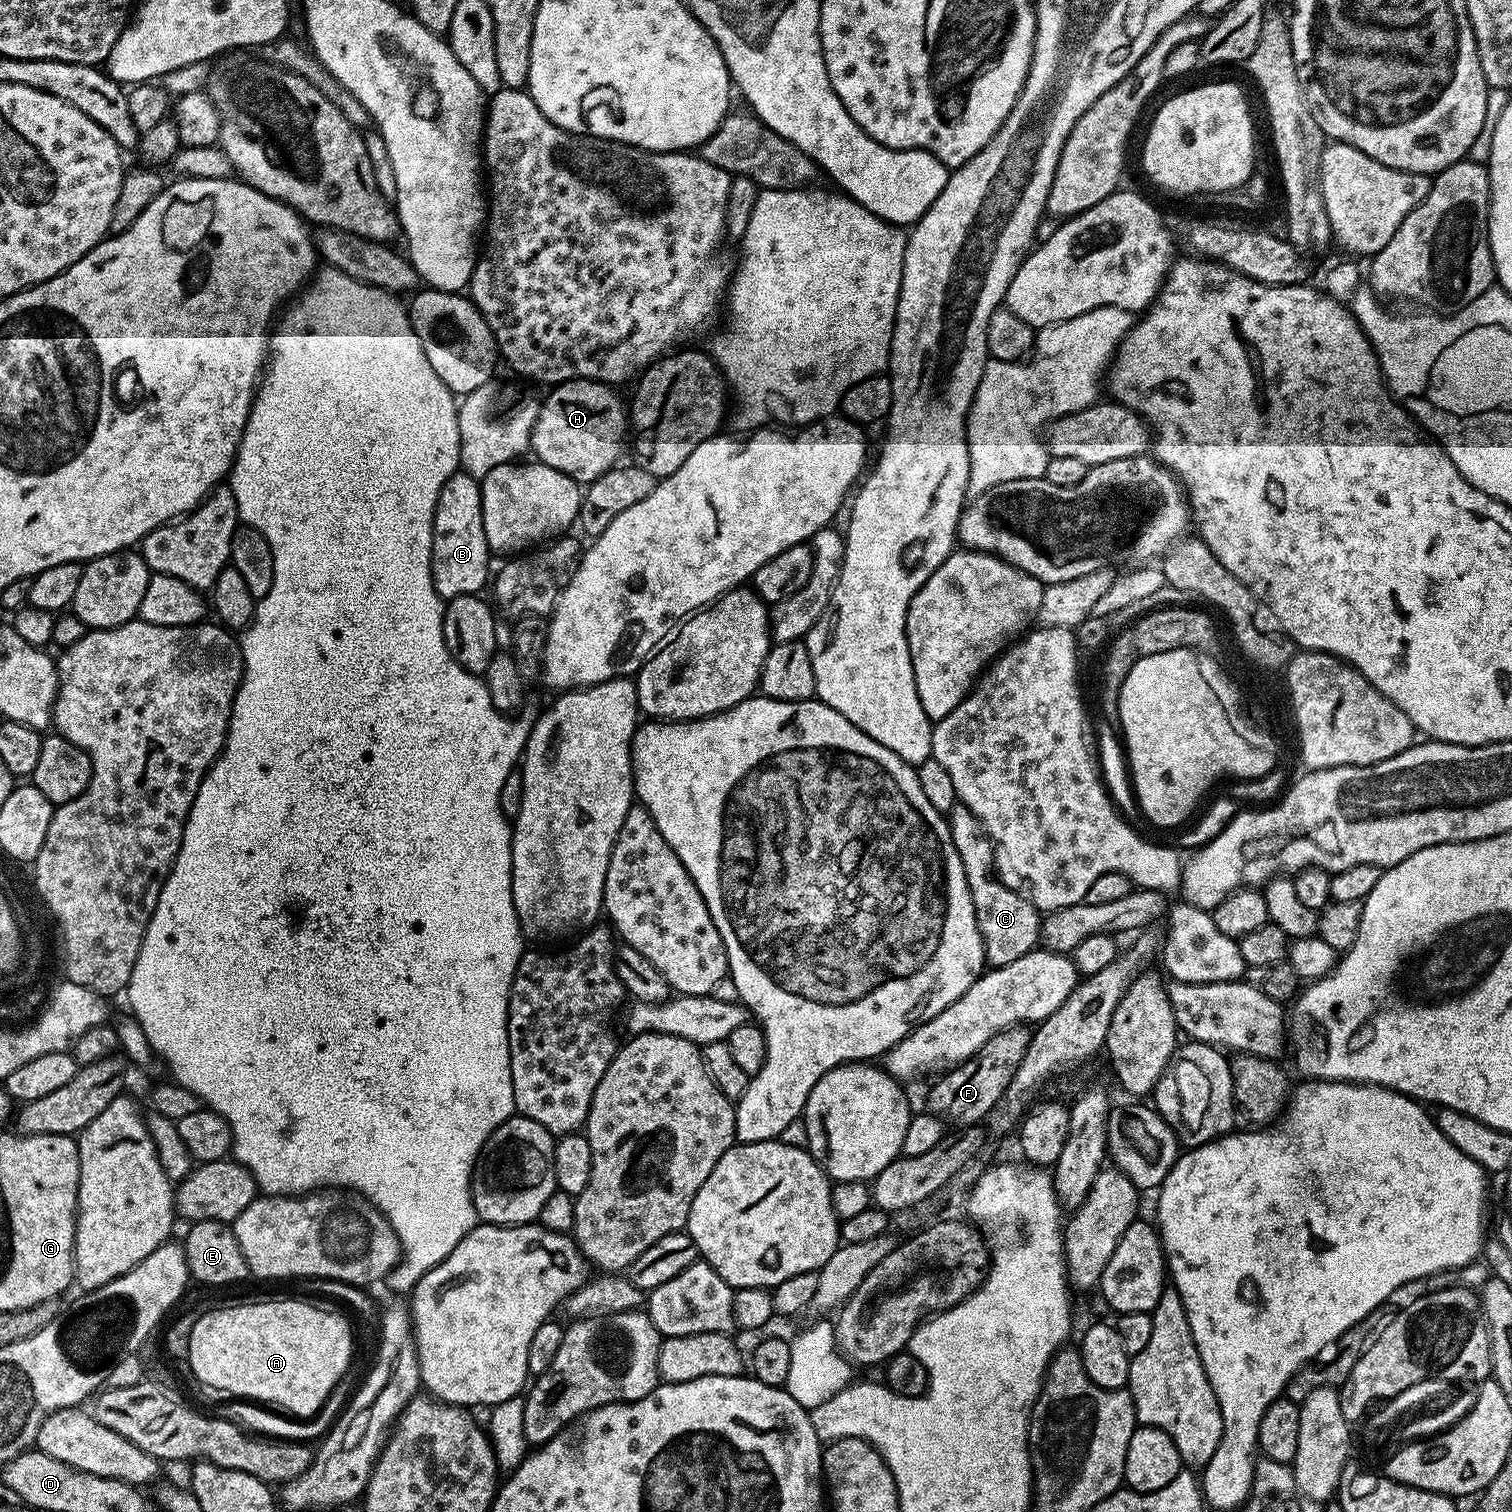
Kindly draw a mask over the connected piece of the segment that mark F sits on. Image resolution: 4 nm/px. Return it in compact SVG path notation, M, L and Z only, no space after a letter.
M1024 1026L1007 1028L994 1034L994 1038L990 1038L990 1042L986 1042L986 1046L982 1046L982 1050L978 1050L972 1059L945 1071L937 1079L941 1080L928 1092L927 1111L933 1116L939 1116L949 1125L979 1125L980 1119L983 1116L985 1119L994 1105L1000 1101L1006 1086L1010 1086L1018 1070L1018 1062L1022 1062L1022 1054L1026 1054L1026 1046L1030 1046L1031 1041L1032 1032Z

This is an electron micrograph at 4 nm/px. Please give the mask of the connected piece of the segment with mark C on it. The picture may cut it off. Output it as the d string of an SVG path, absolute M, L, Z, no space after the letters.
M957 802L952 811L947 813L946 819L954 850L958 850L962 858L962 870L966 870L966 882L970 886L970 898L976 911L976 925L984 943L984 959L993 968L1010 966L1010 962L1022 958L1022 954L1033 951L1041 943L1042 913L1027 895L1019 896L1014 889L996 880L992 873L992 839L968 807Z

